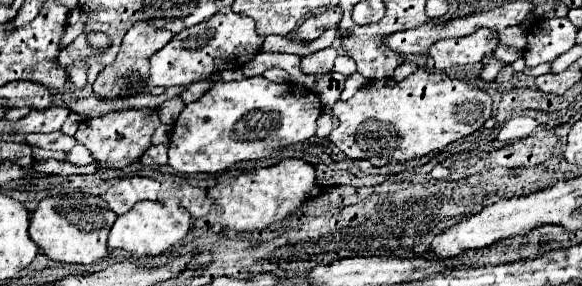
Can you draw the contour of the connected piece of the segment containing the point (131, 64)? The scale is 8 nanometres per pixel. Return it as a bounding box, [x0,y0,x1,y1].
[93,21,173,101]

